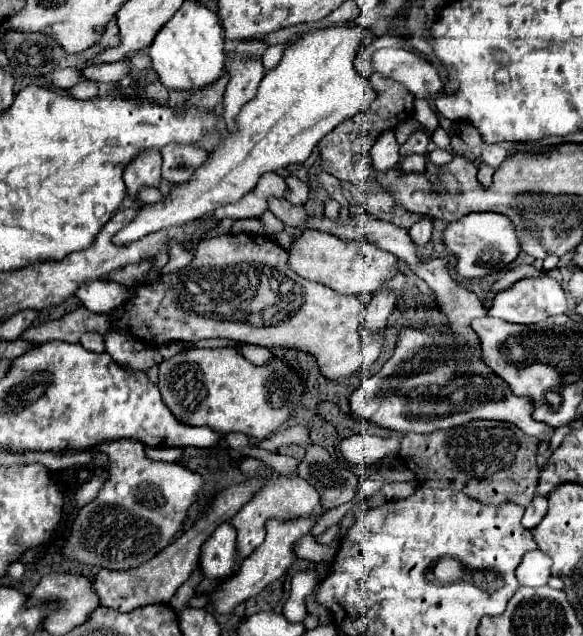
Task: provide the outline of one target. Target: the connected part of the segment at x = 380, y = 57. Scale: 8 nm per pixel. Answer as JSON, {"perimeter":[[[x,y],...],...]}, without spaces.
{"perimeter":[[[380,48],[370,56],[372,72],[404,84],[416,98],[434,98],[442,90],[436,68],[404,48]]]}

